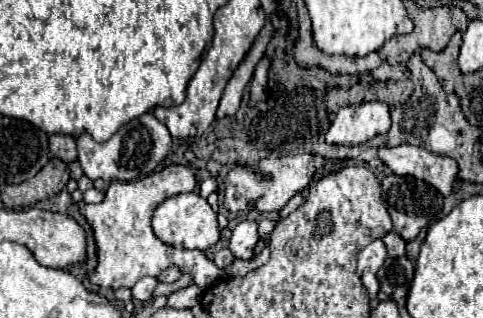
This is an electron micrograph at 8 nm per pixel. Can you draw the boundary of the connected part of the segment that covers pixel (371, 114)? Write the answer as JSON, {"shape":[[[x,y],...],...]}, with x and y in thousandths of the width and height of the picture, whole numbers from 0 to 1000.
{"shape":[[[789,318],[723,330],[698,349],[673,443],[685,456],[752,456],[810,399],[805,336]]]}

